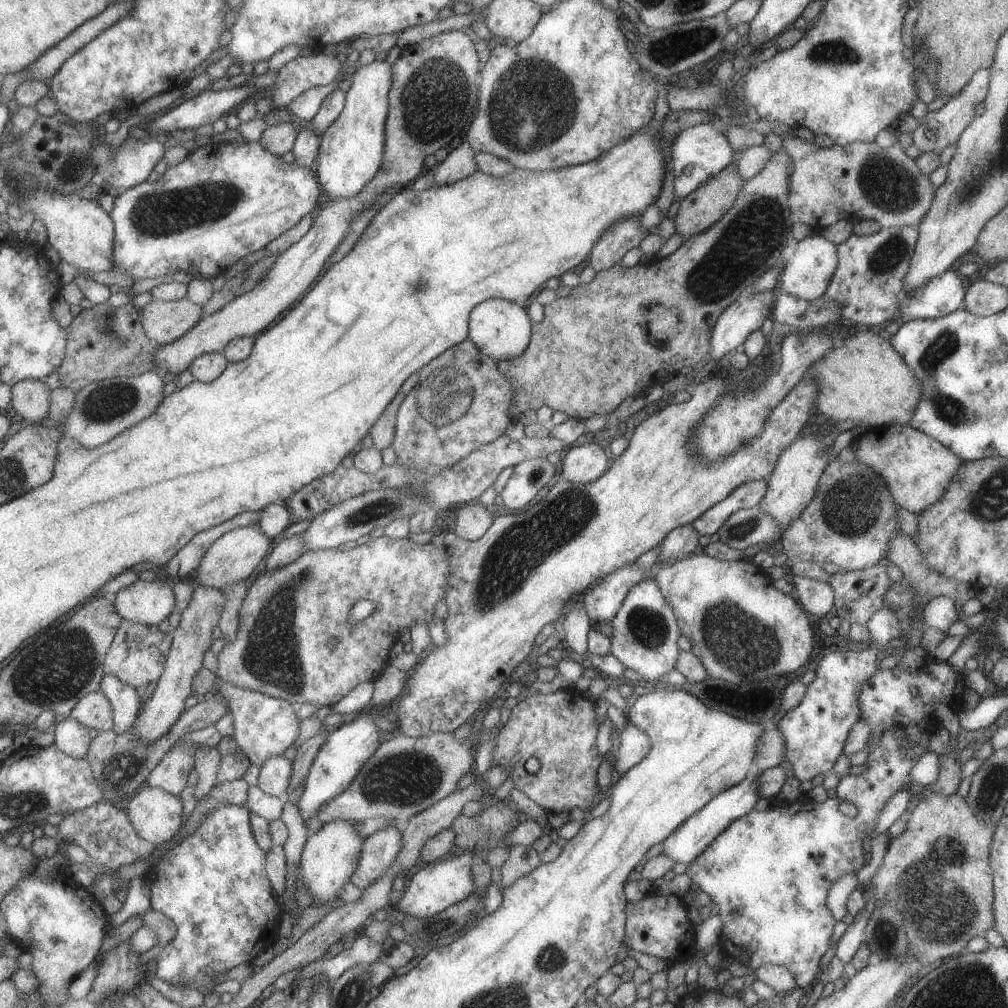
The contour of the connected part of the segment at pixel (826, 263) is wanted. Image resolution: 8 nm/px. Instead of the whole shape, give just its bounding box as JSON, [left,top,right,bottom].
[777,232,837,301]

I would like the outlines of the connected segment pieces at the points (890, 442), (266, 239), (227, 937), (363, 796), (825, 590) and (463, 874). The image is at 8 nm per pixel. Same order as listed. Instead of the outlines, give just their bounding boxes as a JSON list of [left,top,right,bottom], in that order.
[[851,425,963,516],[110,142,322,281],[150,805,286,995],[319,732,477,825],[790,577,834,618],[395,851,478,918]]

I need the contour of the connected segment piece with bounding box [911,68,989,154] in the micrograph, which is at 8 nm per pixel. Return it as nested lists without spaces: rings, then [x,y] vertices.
[[[989,69],[976,70],[961,88],[961,92],[948,98],[943,106],[937,110],[929,111],[921,121],[918,121],[917,128],[911,131],[913,146],[923,154],[925,152],[940,152],[946,146],[953,144],[961,132],[967,128],[967,124],[975,118],[974,107],[985,100],[988,86]]]

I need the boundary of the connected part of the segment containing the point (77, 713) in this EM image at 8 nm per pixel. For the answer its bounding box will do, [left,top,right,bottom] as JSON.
[70,691,115,734]

